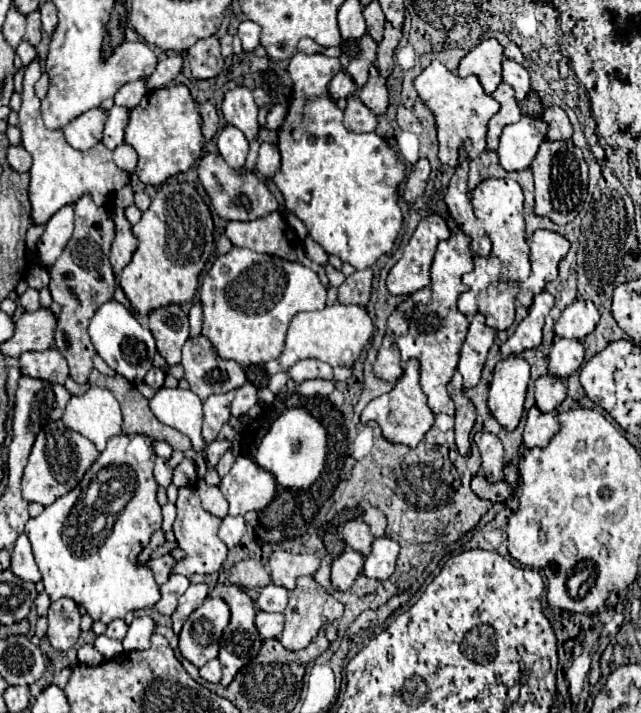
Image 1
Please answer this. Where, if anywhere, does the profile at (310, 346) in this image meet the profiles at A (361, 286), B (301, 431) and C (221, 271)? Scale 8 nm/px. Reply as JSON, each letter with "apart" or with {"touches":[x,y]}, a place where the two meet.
{"A":{"touches":[351,303]},"B":"apart","C":{"touches":[287,330]}}

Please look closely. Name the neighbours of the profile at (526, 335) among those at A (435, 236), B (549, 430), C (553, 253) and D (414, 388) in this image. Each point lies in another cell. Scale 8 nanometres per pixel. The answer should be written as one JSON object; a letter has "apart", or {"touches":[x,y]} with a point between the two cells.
{"A":"apart","B":"apart","C":{"touches":[533,296]},"D":"apart"}

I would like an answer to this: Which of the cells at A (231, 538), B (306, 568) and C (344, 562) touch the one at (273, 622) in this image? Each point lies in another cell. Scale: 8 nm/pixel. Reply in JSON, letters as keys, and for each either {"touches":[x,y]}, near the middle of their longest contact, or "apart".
{"A":"apart","B":"apart","C":"apart"}

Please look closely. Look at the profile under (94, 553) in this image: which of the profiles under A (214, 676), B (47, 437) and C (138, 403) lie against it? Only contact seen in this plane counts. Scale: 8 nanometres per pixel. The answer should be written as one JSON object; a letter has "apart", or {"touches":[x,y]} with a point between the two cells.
{"A":"apart","B":{"touches":[76,485]},"C":{"touches":[139,433]}}

